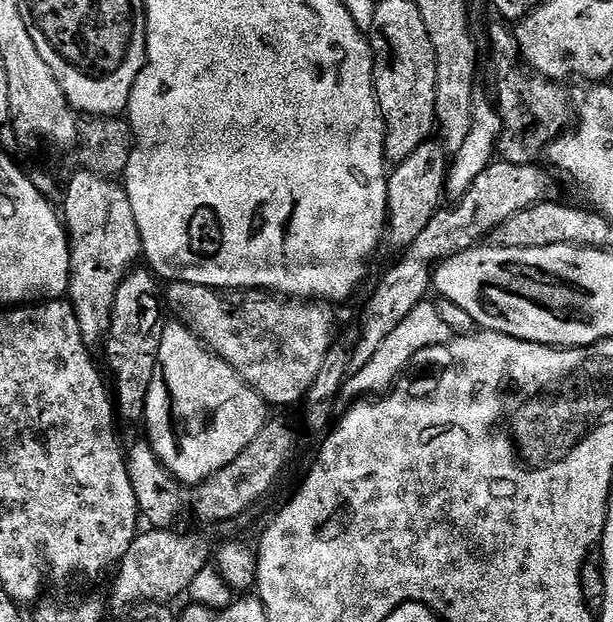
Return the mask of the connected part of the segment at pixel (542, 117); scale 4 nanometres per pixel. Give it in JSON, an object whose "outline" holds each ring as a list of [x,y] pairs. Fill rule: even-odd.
{"outline":[[[498,23],[498,26],[490,33],[491,39],[494,40],[494,49],[498,52],[498,101],[496,100],[496,108],[502,120],[502,133],[498,137],[496,153],[501,160],[508,163],[533,165],[536,161],[534,156],[541,151],[542,144],[549,137],[558,139],[563,136],[564,130],[567,128],[567,126],[565,127],[566,120],[571,120],[572,117],[572,103],[568,98],[568,93],[562,90],[565,88],[561,84],[549,81],[546,77],[531,75],[528,72],[527,66],[520,63],[515,34],[511,30],[509,33],[505,28],[509,29],[505,24]]]}

